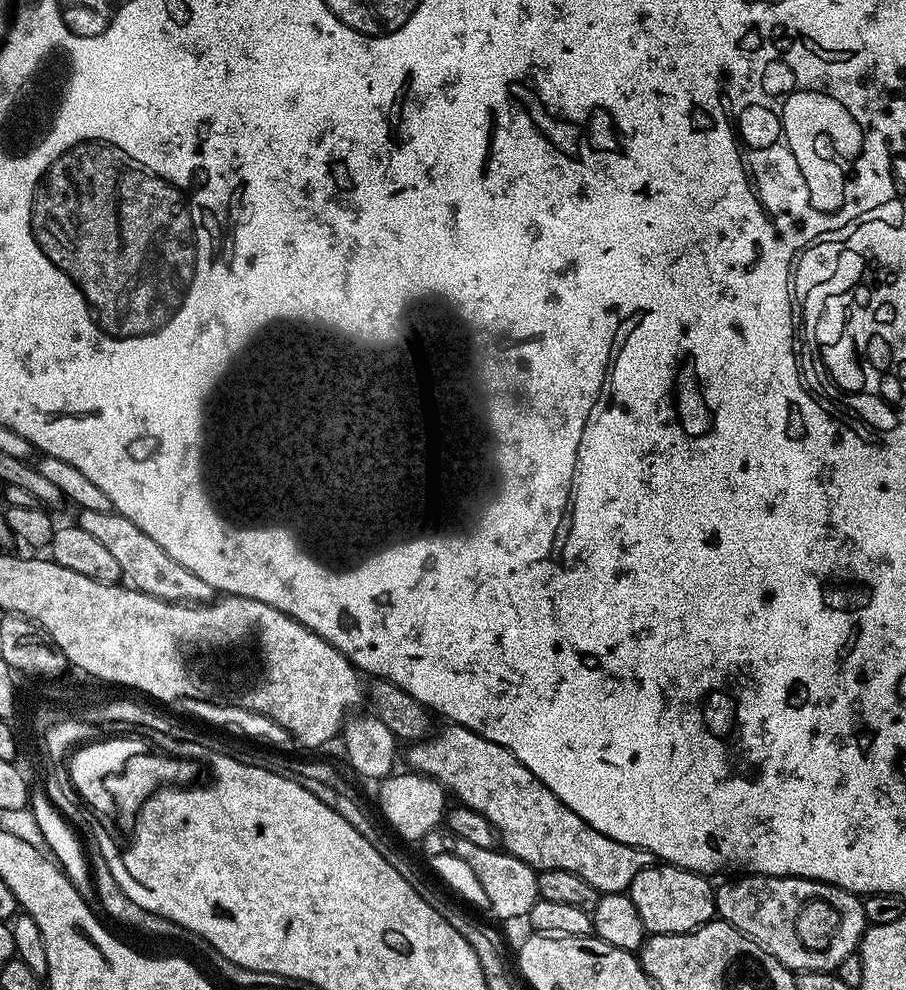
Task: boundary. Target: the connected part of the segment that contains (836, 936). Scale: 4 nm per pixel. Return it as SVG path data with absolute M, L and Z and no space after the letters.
M740 874L735 878L737 880L728 880L721 888L715 889L716 916L762 946L770 955L778 958L778 962L791 968L793 973L836 972L840 964L859 949L866 921L864 906L857 893L836 888L833 884L823 884L820 880L797 876Z

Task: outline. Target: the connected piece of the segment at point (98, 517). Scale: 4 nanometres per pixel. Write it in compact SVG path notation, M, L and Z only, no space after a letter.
M83 510L79 515L78 527L86 530L86 534L94 534L94 538L98 538L98 542L102 542L106 550L110 550L110 554L118 561L123 579L129 585L151 596L157 596L159 600L172 600L175 604L207 604L213 599L214 590L210 582L198 578L198 574L186 570L182 562L170 558L170 554L166 554L166 550L162 550L162 546L158 546L158 542L154 542L150 534L138 530L138 526L130 522L130 518L115 510Z

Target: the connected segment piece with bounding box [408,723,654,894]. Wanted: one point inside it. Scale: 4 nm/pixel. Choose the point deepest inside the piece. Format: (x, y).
(533, 825)

